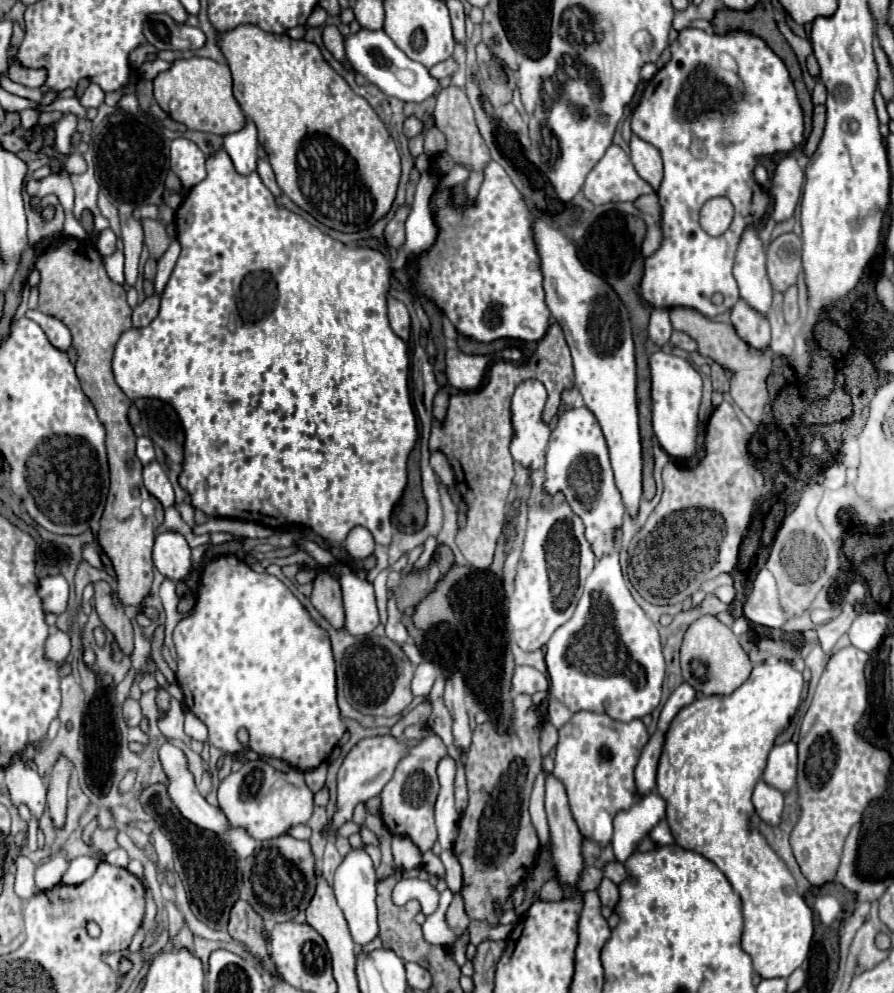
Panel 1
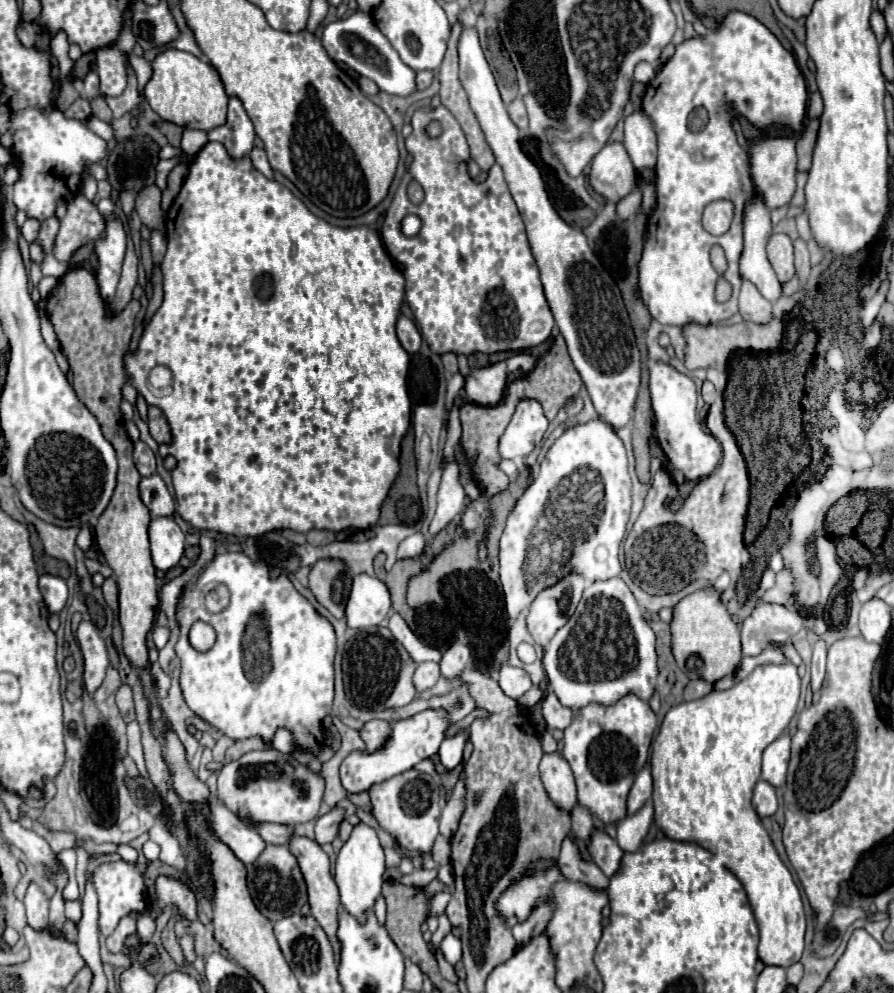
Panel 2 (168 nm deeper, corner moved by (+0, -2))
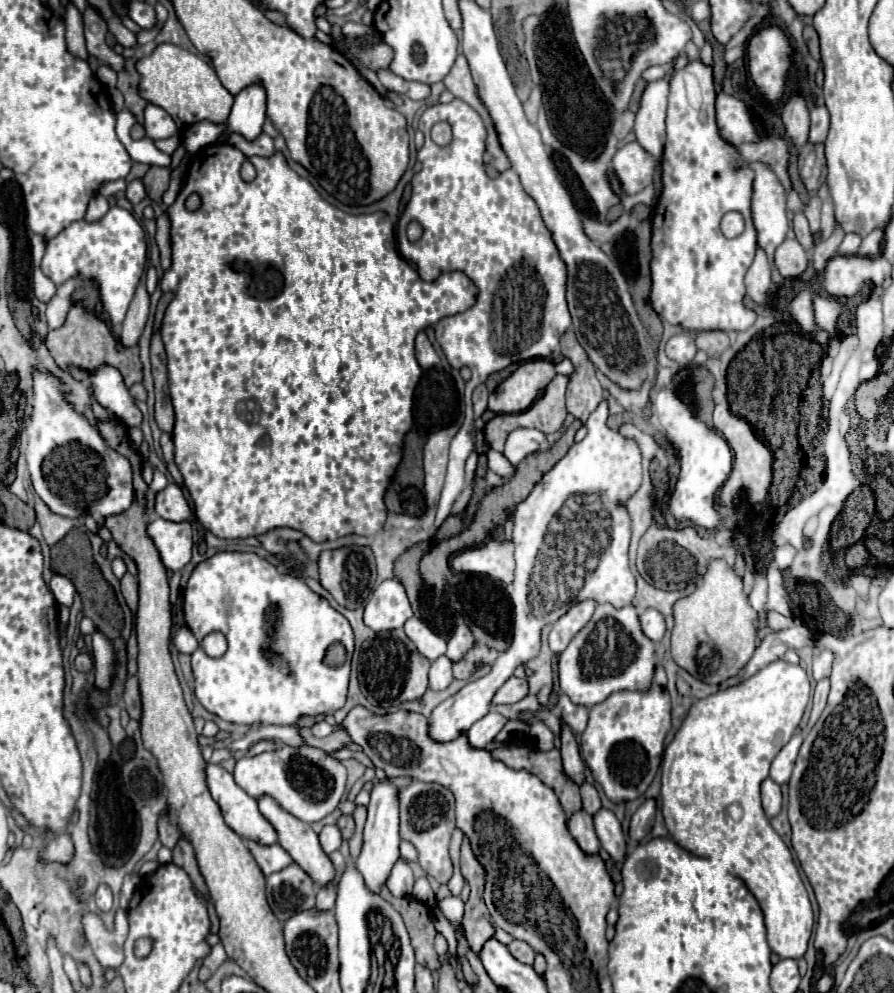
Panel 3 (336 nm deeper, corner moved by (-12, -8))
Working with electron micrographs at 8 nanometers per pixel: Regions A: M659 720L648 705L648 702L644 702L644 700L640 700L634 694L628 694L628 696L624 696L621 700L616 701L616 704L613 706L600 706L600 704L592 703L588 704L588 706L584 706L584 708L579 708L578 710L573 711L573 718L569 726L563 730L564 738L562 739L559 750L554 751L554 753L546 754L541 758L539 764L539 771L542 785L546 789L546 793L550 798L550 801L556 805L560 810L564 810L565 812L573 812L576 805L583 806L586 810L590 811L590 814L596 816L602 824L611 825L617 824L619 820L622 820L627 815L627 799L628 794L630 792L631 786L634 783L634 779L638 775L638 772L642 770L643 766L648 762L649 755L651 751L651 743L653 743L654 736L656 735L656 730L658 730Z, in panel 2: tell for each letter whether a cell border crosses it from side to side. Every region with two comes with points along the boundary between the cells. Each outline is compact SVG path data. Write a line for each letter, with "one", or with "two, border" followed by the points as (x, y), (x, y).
A: two, border (559, 749), (560, 755), (569, 765), (572, 772), (578, 804)

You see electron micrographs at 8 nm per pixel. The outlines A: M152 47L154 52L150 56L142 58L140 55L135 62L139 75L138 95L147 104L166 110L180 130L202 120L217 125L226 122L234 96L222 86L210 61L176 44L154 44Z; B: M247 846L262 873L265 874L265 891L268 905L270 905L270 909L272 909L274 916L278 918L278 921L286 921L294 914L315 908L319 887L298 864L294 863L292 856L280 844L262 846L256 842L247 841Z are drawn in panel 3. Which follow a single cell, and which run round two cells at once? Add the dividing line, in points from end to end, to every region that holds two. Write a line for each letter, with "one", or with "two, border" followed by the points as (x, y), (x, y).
A: one
B: two, border (293, 863), (284, 866), (278, 871), (269, 873), (265, 877)

